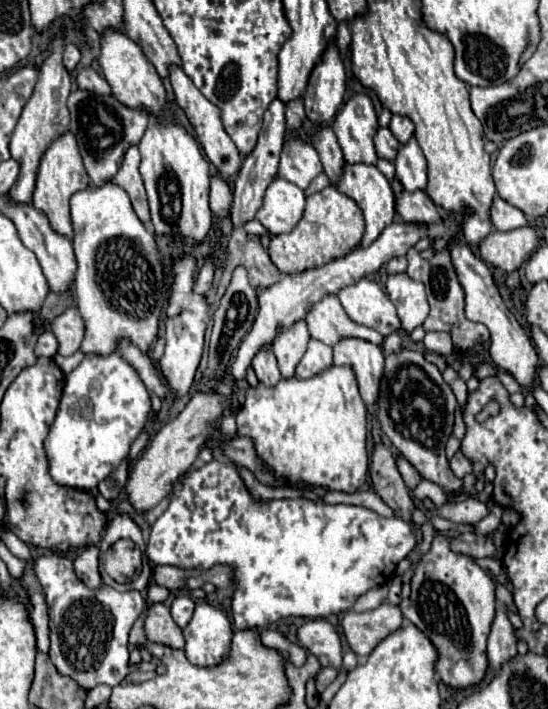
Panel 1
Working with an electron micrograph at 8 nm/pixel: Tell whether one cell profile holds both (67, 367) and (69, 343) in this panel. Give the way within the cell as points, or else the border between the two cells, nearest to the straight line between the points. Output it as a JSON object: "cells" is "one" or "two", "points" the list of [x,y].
{"cells":"two","points":[[58,353],[62,356],[68,357],[72,356],[72,354],[75,354],[80,349]]}

